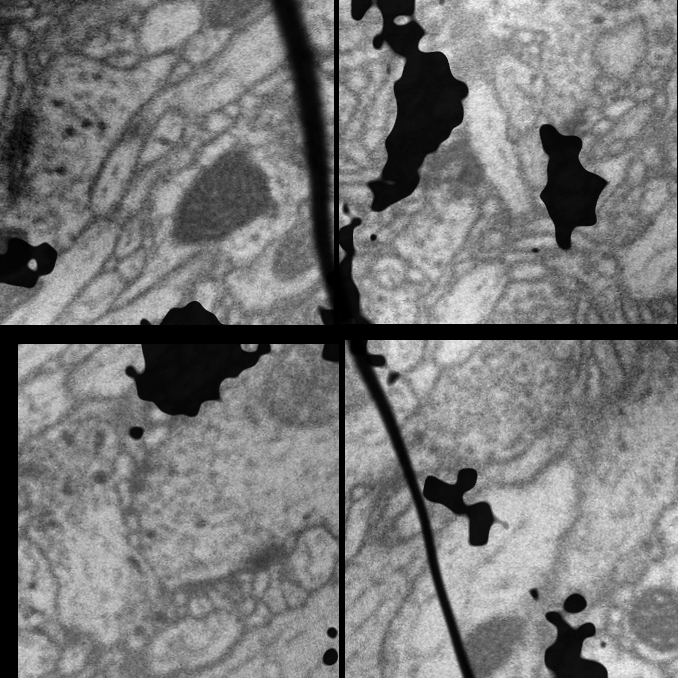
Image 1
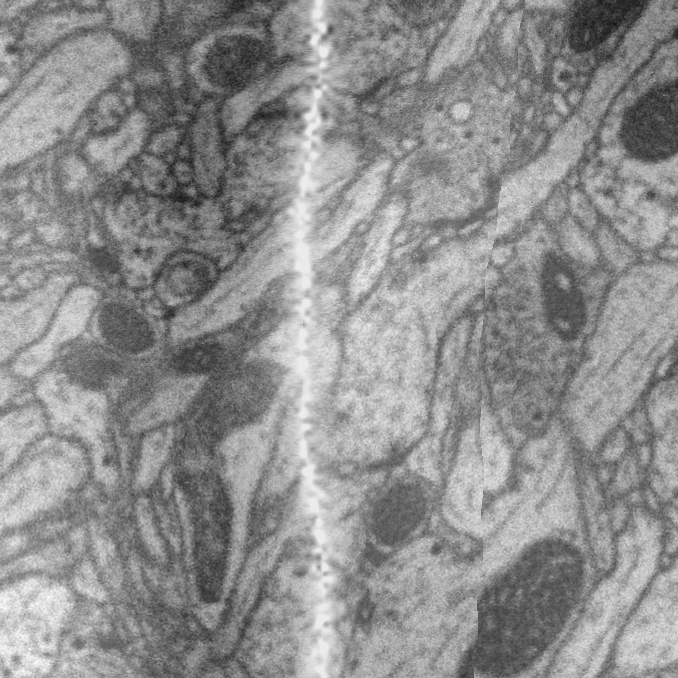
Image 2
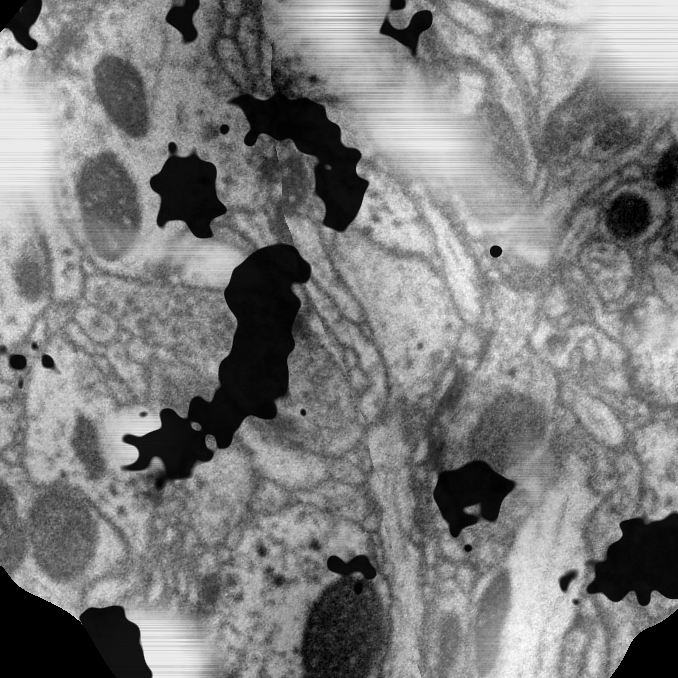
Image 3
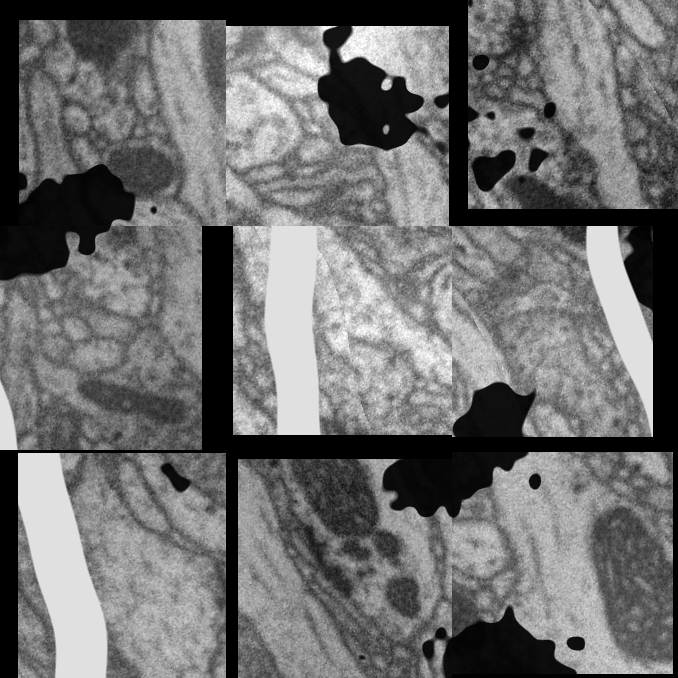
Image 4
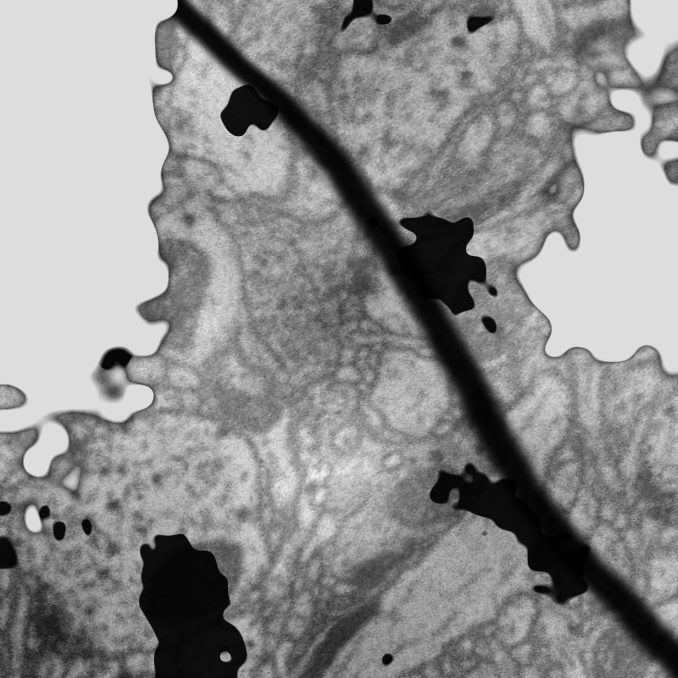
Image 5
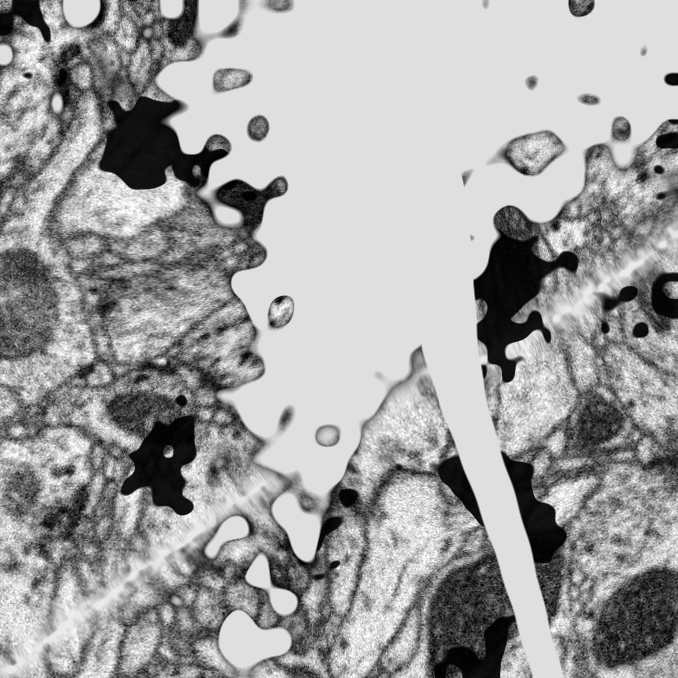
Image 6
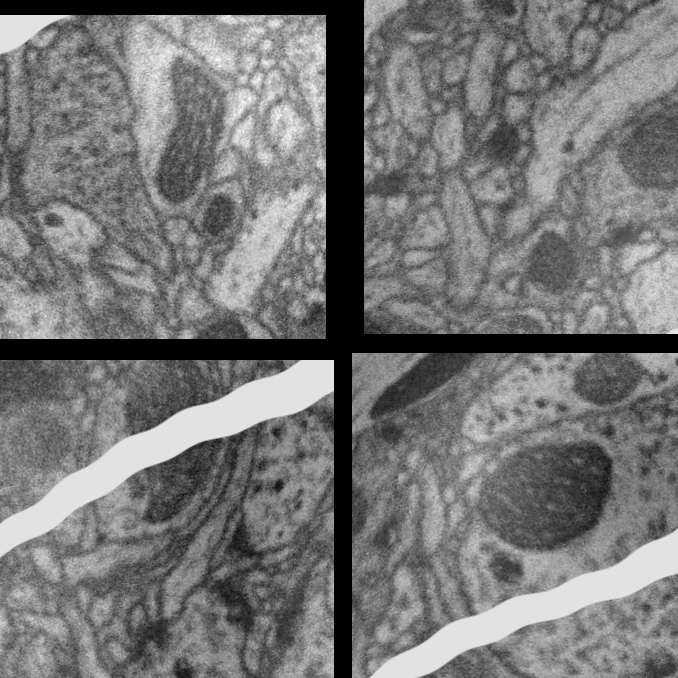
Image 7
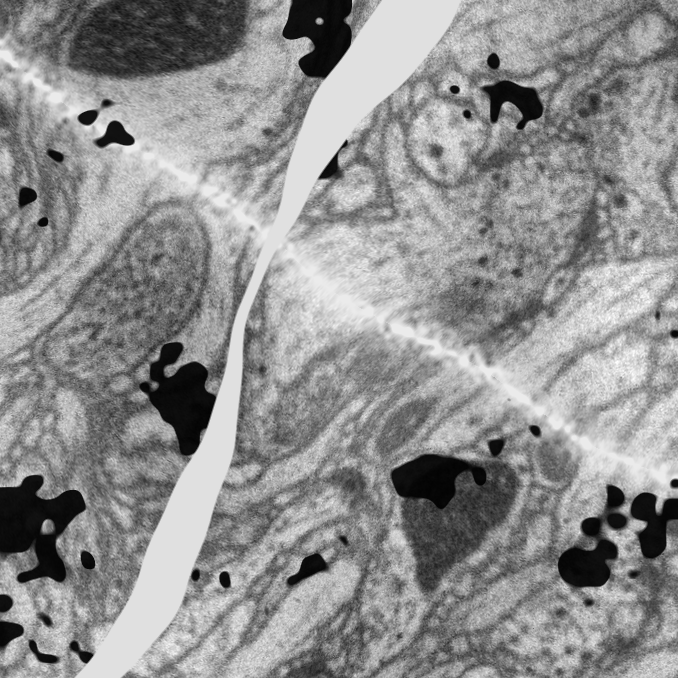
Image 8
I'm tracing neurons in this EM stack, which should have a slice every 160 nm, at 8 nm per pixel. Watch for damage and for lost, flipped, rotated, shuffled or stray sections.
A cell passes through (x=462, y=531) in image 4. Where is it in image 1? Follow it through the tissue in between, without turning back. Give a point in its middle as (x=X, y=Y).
(x=456, y=315)

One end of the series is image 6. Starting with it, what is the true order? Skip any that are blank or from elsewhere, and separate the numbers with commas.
6, 5, 7, 3, 2, 4, 8, 1

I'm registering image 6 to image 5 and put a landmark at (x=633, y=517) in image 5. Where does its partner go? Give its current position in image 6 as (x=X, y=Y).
(x=75, y=60)

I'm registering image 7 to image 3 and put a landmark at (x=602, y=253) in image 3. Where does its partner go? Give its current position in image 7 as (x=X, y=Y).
(x=484, y=230)

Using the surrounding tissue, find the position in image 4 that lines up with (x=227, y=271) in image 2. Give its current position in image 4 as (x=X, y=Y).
(x=143, y=34)

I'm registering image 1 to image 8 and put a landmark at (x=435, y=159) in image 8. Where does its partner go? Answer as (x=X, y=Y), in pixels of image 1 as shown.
(x=311, y=545)

